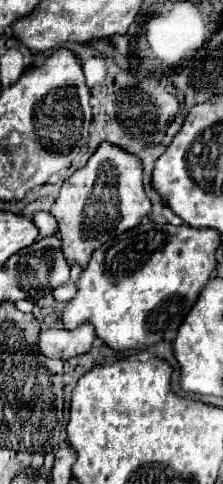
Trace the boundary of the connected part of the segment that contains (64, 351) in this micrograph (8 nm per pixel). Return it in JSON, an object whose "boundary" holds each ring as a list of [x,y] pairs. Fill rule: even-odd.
{"boundary":[[[85,323],[75,329],[49,329],[39,335],[41,353],[47,357],[69,359],[87,353],[95,341],[95,327]]]}

